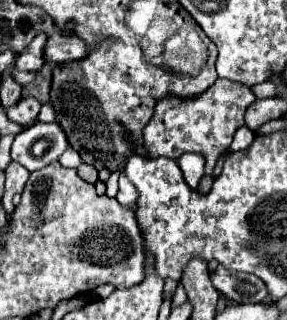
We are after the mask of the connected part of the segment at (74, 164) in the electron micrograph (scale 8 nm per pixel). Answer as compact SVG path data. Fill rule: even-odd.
M68 148L64 152L64 156L60 156L60 164L66 168L78 168L82 162L82 158L78 156L78 152L74 152L74 148Z

